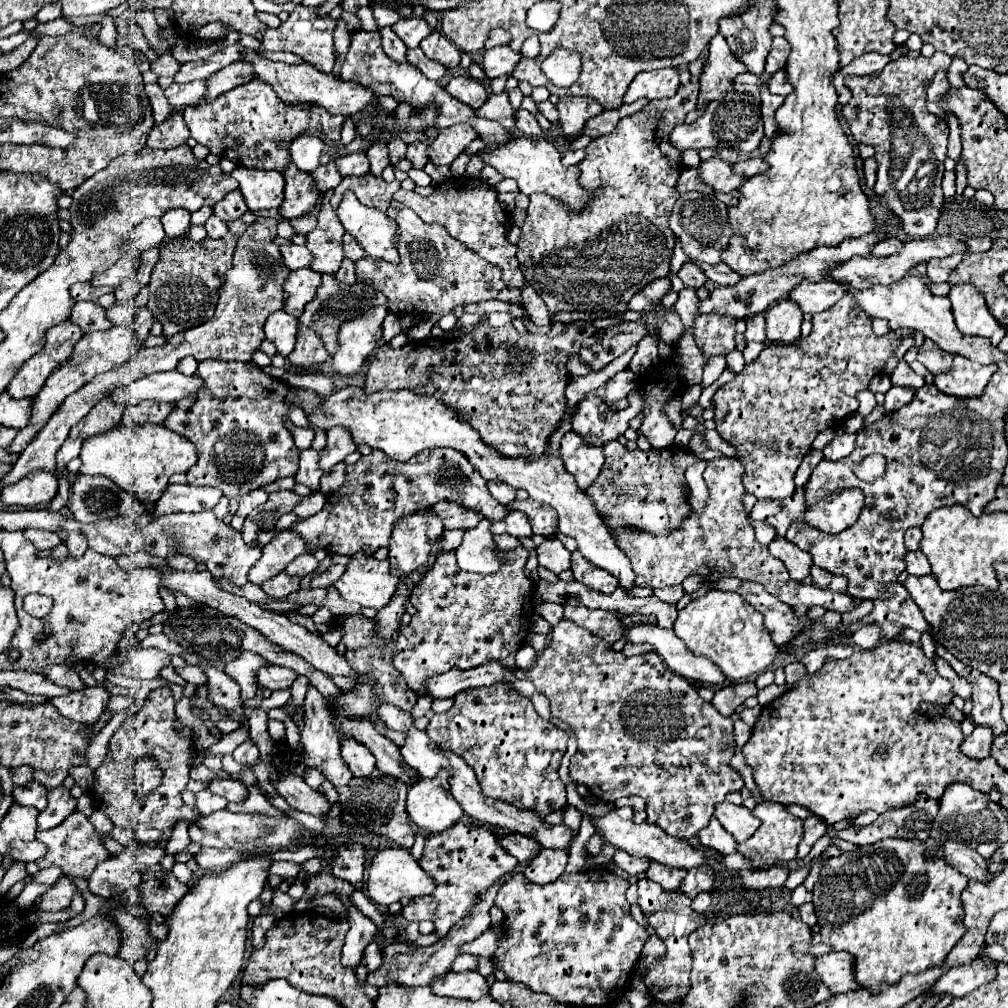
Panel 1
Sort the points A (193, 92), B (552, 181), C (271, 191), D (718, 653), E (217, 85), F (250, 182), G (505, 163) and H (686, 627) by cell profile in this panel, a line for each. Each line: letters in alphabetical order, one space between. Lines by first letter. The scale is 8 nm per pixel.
A
B G
C F
D H
E

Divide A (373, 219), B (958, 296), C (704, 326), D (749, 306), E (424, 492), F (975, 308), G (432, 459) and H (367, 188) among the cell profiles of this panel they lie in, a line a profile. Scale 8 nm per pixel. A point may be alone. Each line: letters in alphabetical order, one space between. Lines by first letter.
A
B F
C
D
E G
H

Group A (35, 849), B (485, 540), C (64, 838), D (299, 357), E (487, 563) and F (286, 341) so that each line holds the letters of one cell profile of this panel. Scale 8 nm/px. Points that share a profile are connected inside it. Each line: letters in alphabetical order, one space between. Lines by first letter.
A
B E
C
D
F

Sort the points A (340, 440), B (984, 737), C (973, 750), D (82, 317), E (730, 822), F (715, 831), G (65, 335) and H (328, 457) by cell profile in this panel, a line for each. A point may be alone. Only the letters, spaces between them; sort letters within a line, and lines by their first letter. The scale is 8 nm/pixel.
A H
B C
D
E
F
G

